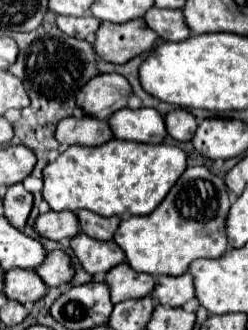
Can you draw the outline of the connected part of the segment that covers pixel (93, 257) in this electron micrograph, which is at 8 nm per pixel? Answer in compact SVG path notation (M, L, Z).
M83 233L75 235L71 239L71 249L75 253L75 257L79 259L81 267L89 273L107 273L109 269L113 269L115 265L123 263L123 251L119 251L119 247L113 241L97 241L91 239Z

